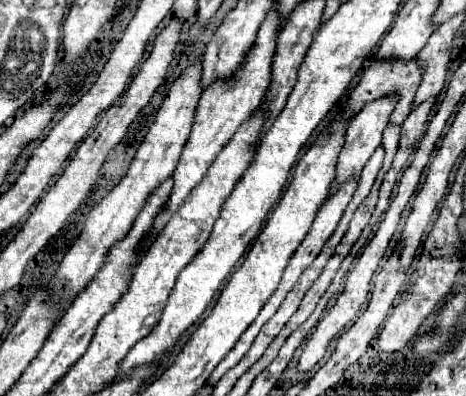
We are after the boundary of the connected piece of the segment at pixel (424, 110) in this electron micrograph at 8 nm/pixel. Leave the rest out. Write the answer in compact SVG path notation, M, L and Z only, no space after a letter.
M435 98L423 102L419 108L415 108L407 120L401 124L401 138L399 138L399 150L397 150L397 156L393 160L393 170L389 172L391 176L397 172L401 172L409 158L411 158L411 152L413 152L413 146L417 146L417 140L425 134L425 128L427 128L427 118L429 118L429 112L431 112L431 106L433 106Z

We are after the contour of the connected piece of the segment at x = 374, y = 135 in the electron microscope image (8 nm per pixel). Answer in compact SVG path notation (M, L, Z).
M379 98L371 104L367 104L347 126L347 132L345 132L345 144L341 146L341 152L339 152L339 158L337 158L337 172L335 172L335 180L329 188L329 194L333 194L339 186L343 186L343 182L347 182L347 178L359 178L361 176L361 170L363 166L367 164L367 160L371 158L371 154L379 148L381 144L381 134L387 126L387 118L391 114L395 106L395 98Z

